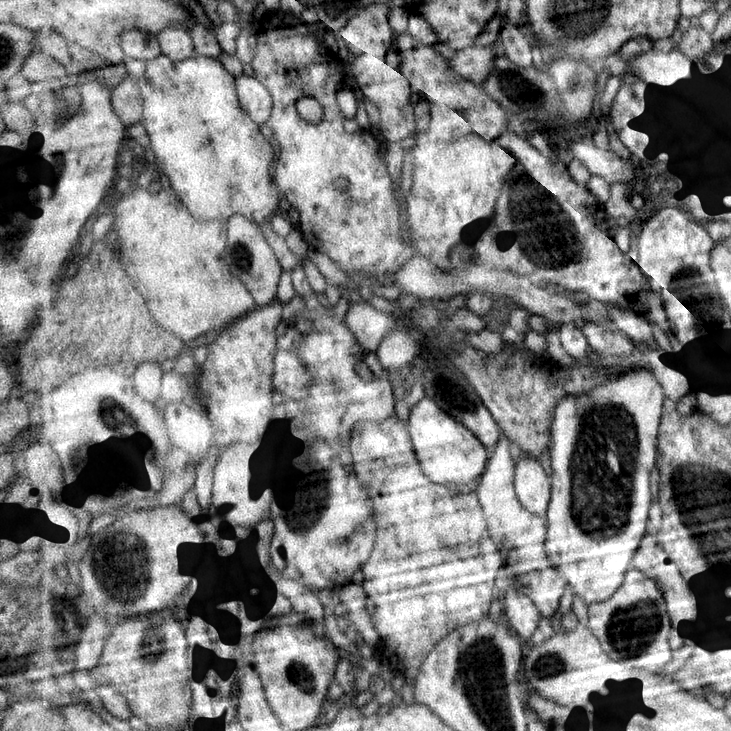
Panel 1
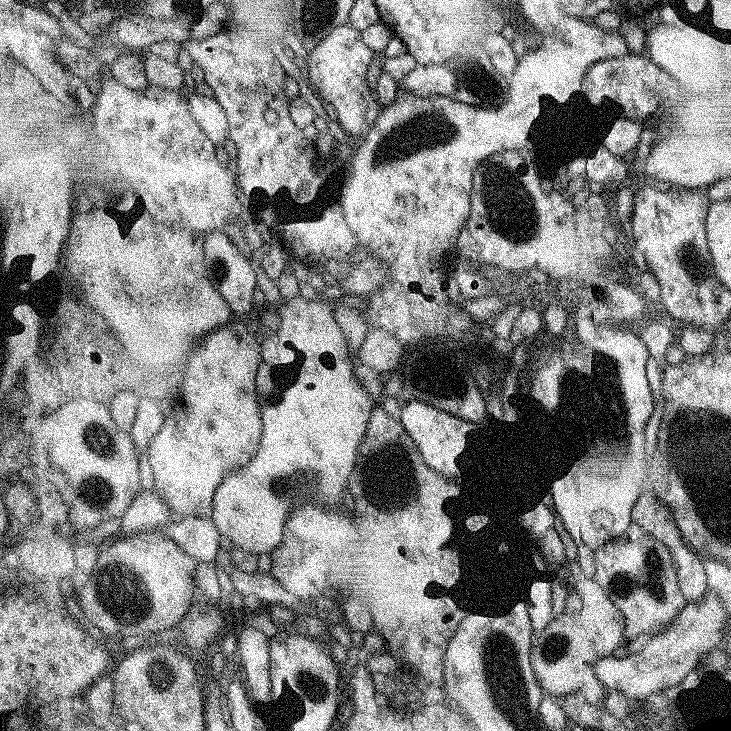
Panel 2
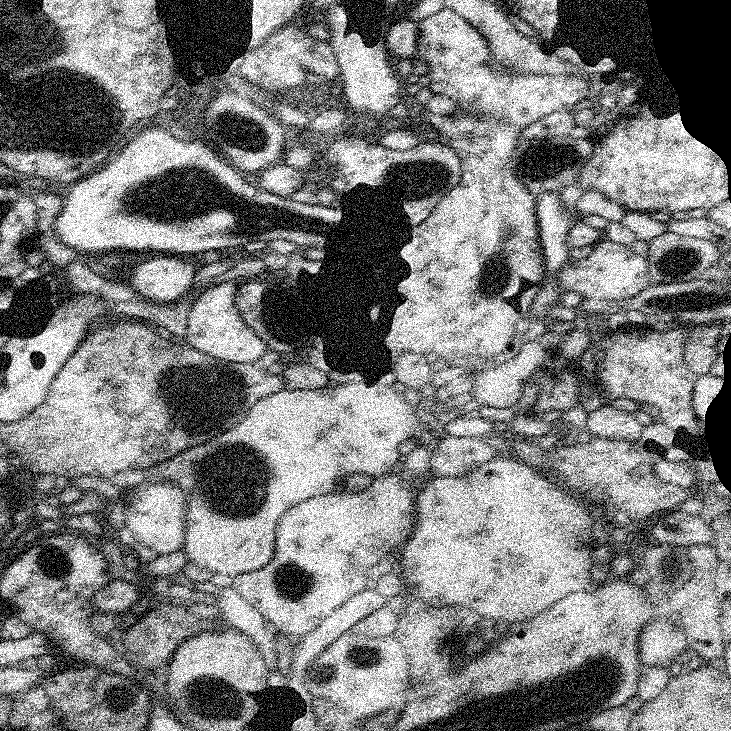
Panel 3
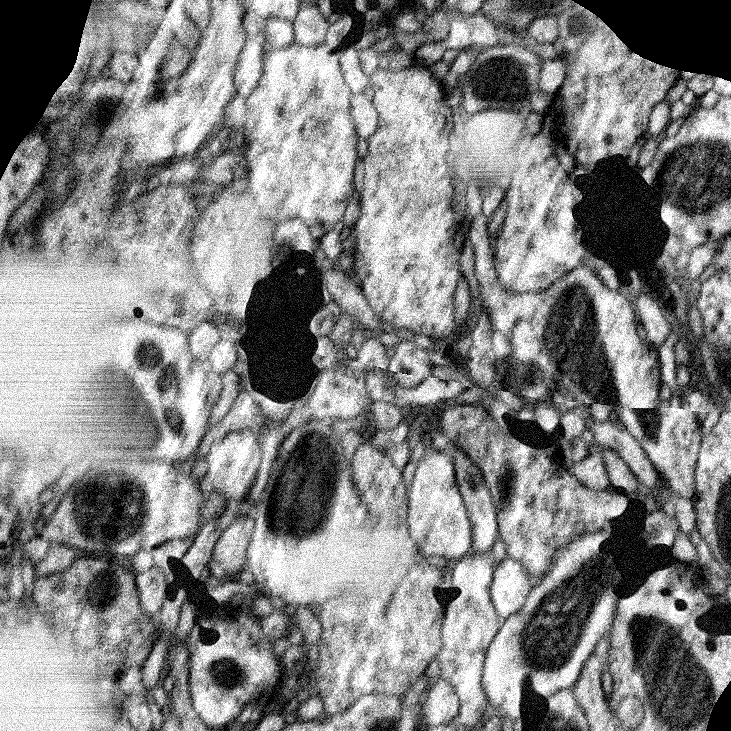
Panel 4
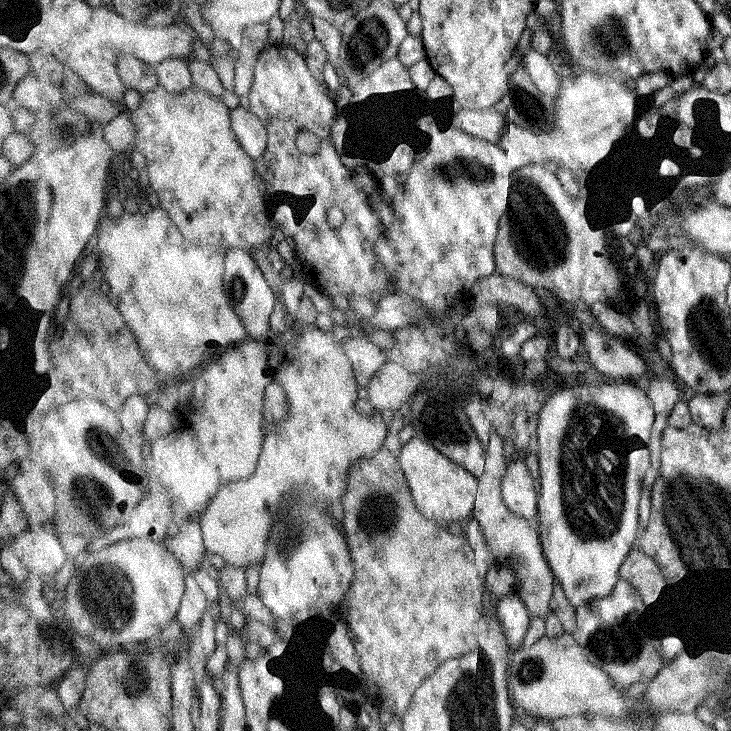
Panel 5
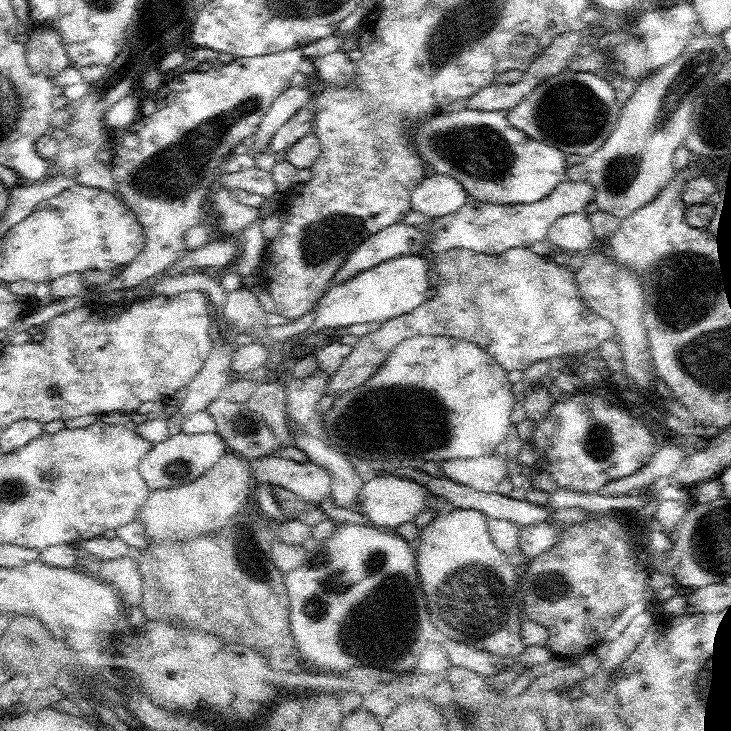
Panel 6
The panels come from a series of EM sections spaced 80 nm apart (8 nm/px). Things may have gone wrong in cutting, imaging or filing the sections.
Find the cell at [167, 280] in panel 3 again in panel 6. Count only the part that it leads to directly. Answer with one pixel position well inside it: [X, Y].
[434, 196]

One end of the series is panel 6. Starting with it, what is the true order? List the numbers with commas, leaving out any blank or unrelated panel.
6, 4, 1, 5, 2, 3

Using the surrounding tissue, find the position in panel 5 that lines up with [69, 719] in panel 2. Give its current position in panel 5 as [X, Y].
[36, 716]

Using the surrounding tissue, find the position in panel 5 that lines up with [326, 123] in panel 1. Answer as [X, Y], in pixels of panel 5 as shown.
[324, 157]

